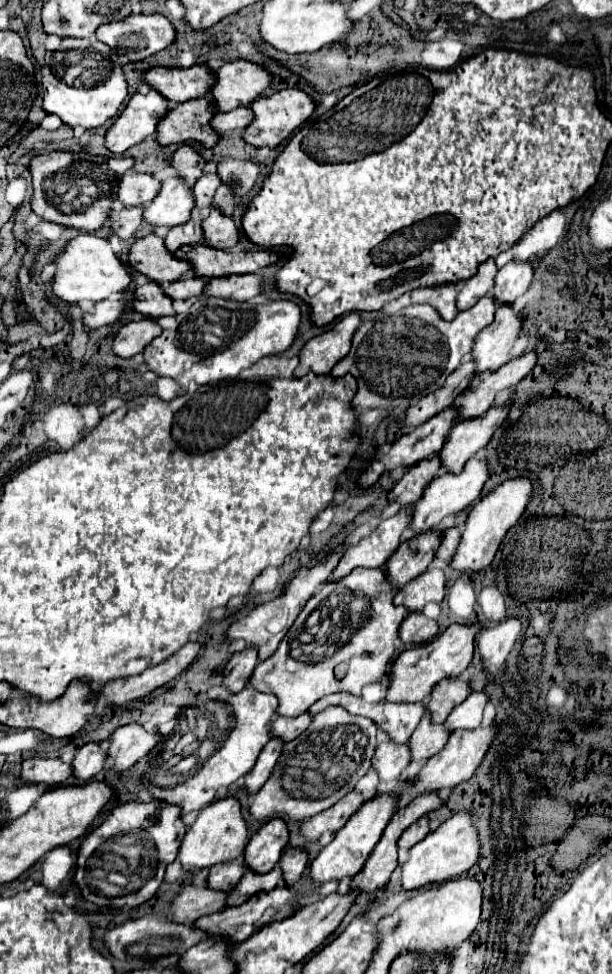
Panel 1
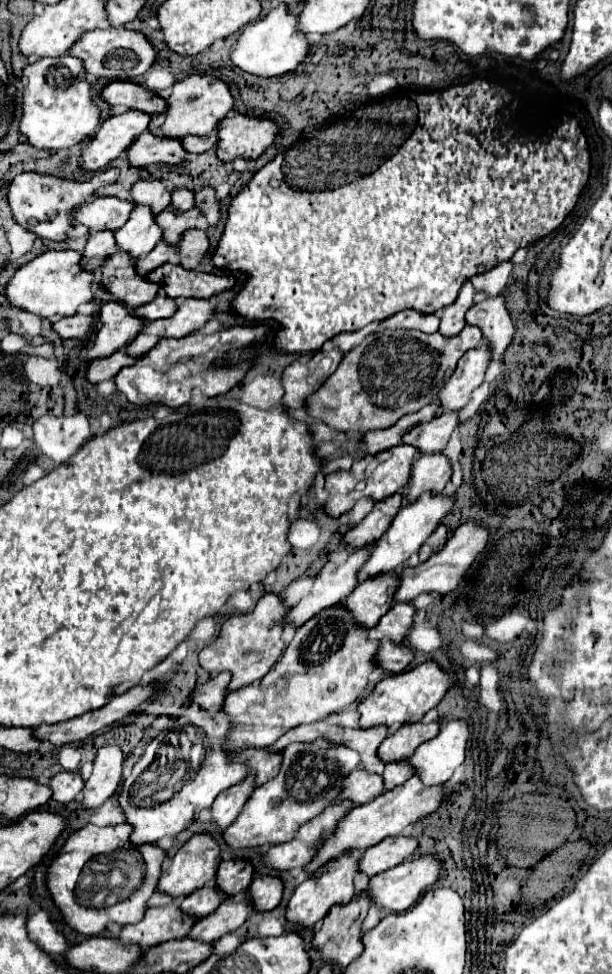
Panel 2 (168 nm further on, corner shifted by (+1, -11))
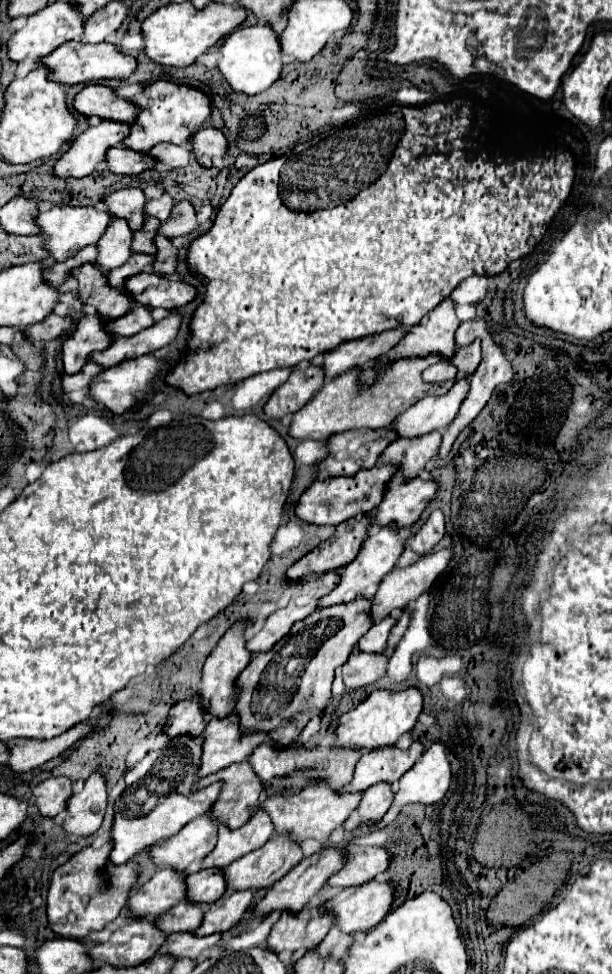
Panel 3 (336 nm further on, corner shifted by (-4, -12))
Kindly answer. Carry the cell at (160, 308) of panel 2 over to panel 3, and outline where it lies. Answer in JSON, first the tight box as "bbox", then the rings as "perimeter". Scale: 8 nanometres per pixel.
{"bbox":[106,304,154,336],"perimeter":[[[134,304],[132,310],[128,314],[124,314],[122,318],[110,320],[106,324],[106,330],[116,336],[134,336],[134,334],[150,328],[152,324],[154,324],[152,308],[142,308],[142,304]]]}

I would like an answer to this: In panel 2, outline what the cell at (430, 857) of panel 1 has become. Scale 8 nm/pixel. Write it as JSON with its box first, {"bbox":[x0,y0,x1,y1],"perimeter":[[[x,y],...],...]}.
{"bbox":[365,857,443,913],"perimeter":[[[433,857],[409,859],[409,861],[389,869],[389,871],[383,871],[381,875],[371,877],[367,887],[365,887],[365,895],[371,899],[373,907],[381,907],[381,909],[387,909],[391,913],[403,913],[409,907],[413,907],[413,903],[421,897],[421,893],[439,879],[441,871],[443,871],[443,865]]]}

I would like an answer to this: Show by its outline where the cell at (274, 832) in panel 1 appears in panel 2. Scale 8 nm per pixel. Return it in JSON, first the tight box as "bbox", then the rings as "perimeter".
{"bbox":[215,861,253,895],"perimeter":[[[221,861],[215,875],[215,887],[225,895],[241,895],[253,879],[253,867],[245,861]]]}

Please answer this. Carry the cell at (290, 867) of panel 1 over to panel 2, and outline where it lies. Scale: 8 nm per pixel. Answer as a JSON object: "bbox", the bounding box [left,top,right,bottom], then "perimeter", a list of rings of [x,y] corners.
{"bbox":[245,875,283,911],"perimeter":[[[269,875],[255,877],[245,893],[251,899],[253,911],[269,911],[279,905],[283,895],[283,883],[281,879],[269,877]]]}

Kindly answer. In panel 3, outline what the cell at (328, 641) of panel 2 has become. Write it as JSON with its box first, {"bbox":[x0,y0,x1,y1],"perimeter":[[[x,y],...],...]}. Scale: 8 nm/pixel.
{"bbox":[198,712,266,778],"perimeter":[[[234,712],[230,716],[224,716],[222,720],[212,716],[202,738],[204,738],[204,750],[198,772],[200,778],[218,772],[230,764],[248,760],[250,752],[254,752],[254,748],[260,742],[266,742],[266,734],[262,732],[242,736],[240,720],[238,716],[234,716]]]}

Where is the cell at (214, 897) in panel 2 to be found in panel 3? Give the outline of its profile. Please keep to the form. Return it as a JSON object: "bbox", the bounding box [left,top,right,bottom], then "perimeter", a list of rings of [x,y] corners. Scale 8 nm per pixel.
{"bbox":[158,900,206,934],"perimeter":[[[184,900],[182,904],[170,908],[160,920],[158,928],[166,934],[172,932],[194,932],[202,924],[202,914],[206,912],[204,904],[194,904],[190,900]]]}

